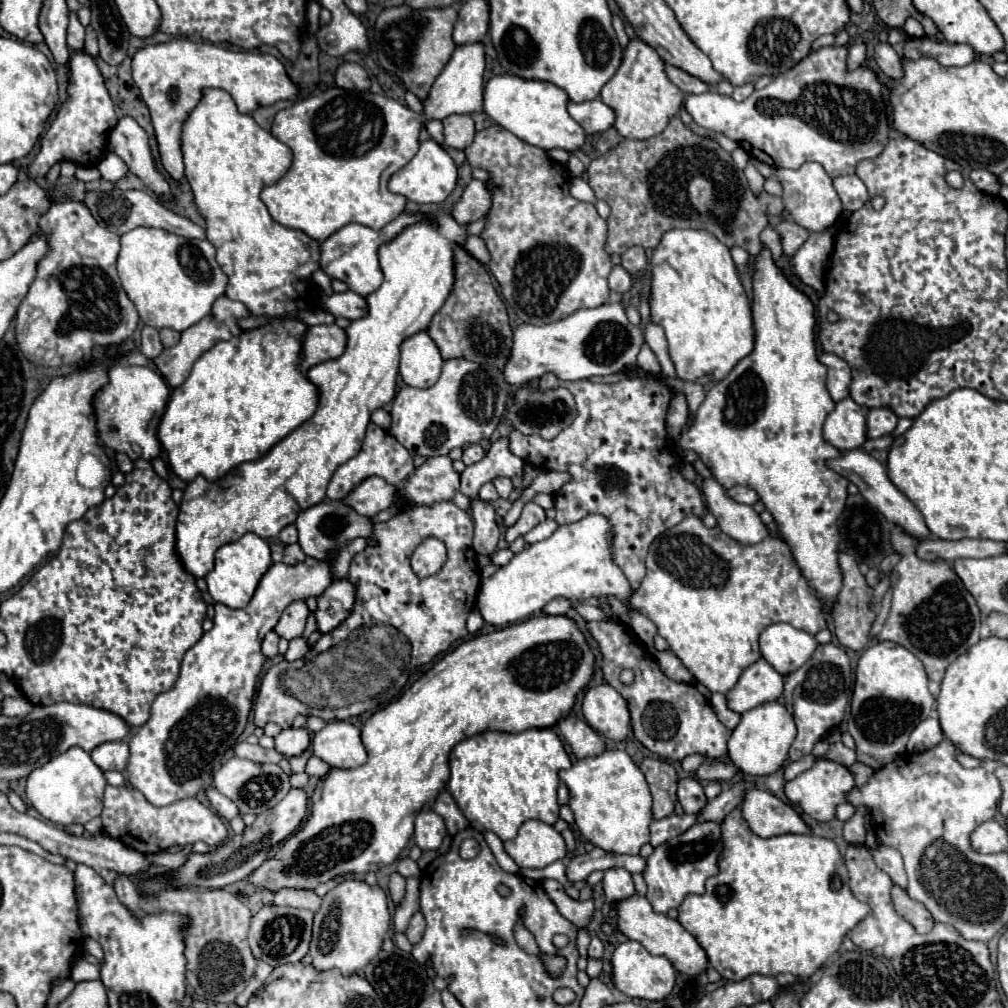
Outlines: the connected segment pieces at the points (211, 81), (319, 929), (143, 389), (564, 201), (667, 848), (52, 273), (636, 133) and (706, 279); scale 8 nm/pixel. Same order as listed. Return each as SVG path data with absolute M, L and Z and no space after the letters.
M172 40L164 44L154 44L138 50L132 58L132 76L134 82L140 88L140 94L150 110L156 142L158 142L158 154L162 168L180 182L184 178L184 160L182 160L182 126L188 120L190 112L200 104L202 90L204 88L222 88L230 96L238 96L238 104L242 104L242 114L252 114L256 108L272 106L278 100L296 100L300 94L300 88L292 82L292 78L286 74L284 64L274 58L272 54L260 54L260 52L236 52L226 50L214 44L206 42L192 42L192 40Z
M342 880L334 890L330 890L314 914L314 932L310 942L312 966L316 970L338 968L342 974L354 974L362 970L374 954L382 948L384 934L390 926L388 898L386 892L374 884L366 884L364 880Z
M114 364L108 372L108 378L110 382L94 398L100 444L112 448L114 452L128 452L132 460L138 458L134 446L142 448L144 460L158 458L162 446L158 442L156 432L168 404L170 386L162 378L162 374L158 374L148 366Z
M500 124L480 130L464 152L472 168L482 168L490 176L486 188L492 196L492 206L480 238L486 242L492 256L488 268L498 280L504 300L514 308L518 318L526 324L548 324L580 308L602 306L610 296L608 274L612 268L612 260L604 252L606 220L598 216L594 204L580 202L568 192L568 170L560 162L554 162L546 150L522 142Z
M696 822L680 836L670 842L654 848L652 856L646 860L646 868L642 872L648 884L648 902L656 912L666 914L670 908L678 908L686 894L702 894L706 878L720 872L718 862L722 854L722 822Z
M82 202L52 204L50 210L40 218L40 230L48 232L48 254L38 262L38 274L22 300L16 314L16 338L18 348L26 358L38 366L74 366L92 354L96 344L122 344L132 336L138 326L138 312L130 302L128 294L120 284L116 270L116 258L120 252L120 236L98 226L90 210Z
M634 36L626 46L618 72L602 88L600 96L602 102L616 112L614 128L630 140L646 140L660 134L678 114L678 108L684 100L684 92L678 90L678 86L674 86L666 74L666 62L652 46L642 42L638 36Z
M668 230L662 236L662 242L654 248L652 260L652 290L650 290L650 318L656 324L662 324L670 348L670 358L676 366L676 374L686 382L700 382L704 378L714 378L716 382L726 378L730 370L754 350L754 322L750 300L744 292L744 286L738 278L736 264L730 256L730 250L722 246L706 230Z

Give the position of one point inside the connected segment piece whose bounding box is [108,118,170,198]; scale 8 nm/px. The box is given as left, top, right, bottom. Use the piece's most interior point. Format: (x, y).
(128, 140)

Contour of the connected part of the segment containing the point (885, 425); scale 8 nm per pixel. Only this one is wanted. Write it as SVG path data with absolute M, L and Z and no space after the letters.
M872 408L868 412L868 438L880 438L892 434L898 424L898 416L890 408Z

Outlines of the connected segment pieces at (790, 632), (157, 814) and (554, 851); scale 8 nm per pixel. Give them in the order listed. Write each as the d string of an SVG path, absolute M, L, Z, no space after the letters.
M770 624L760 634L762 658L770 662L782 676L798 670L810 654L814 654L818 642L804 630L790 624Z
M124 784L124 786L106 786L104 792L104 810L102 818L102 834L110 838L122 840L128 848L142 854L158 854L170 850L172 846L190 846L198 840L206 842L210 848L218 848L228 838L228 830L218 814L214 814L206 804L196 798L178 800L170 806L158 808L152 806L142 792Z
M526 820L514 840L504 842L506 852L520 868L544 868L568 854L566 842L554 826L540 820Z

